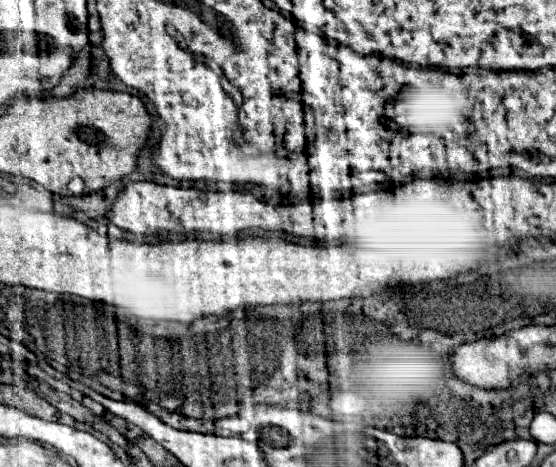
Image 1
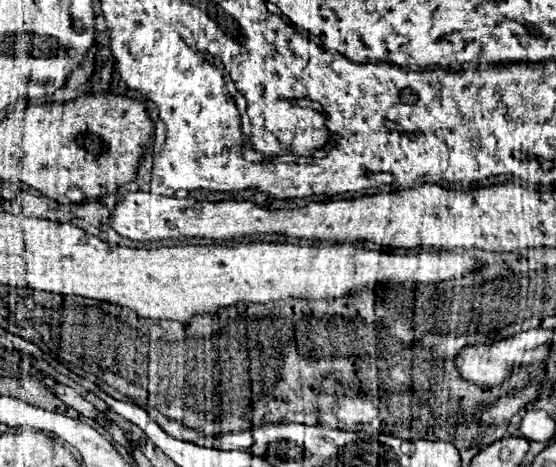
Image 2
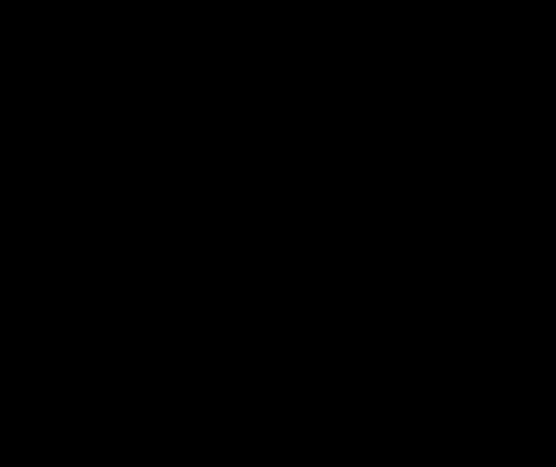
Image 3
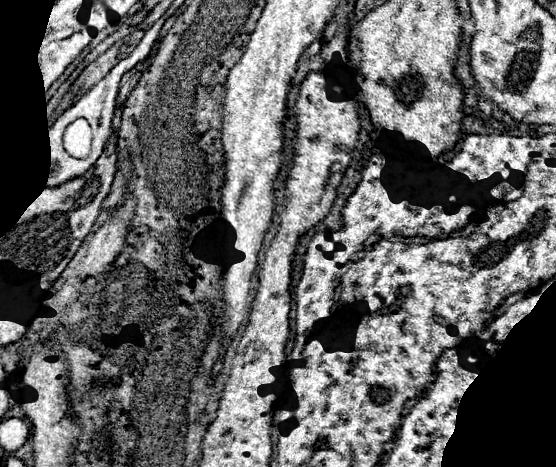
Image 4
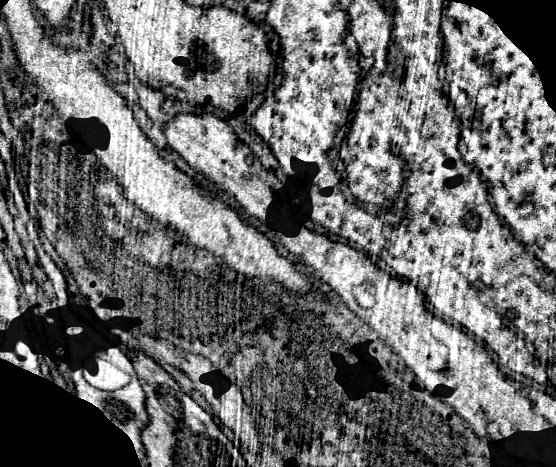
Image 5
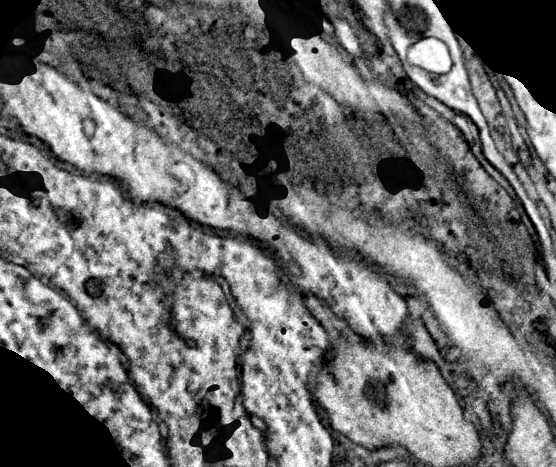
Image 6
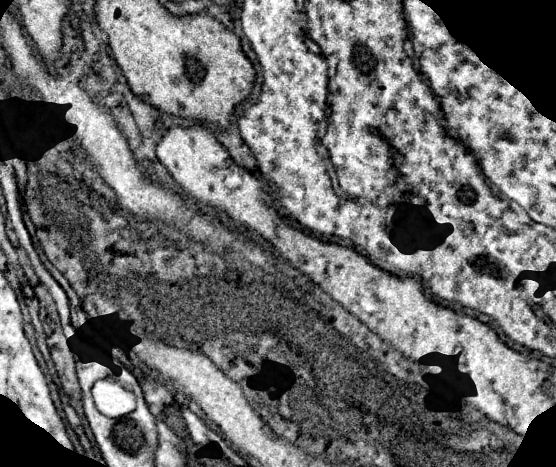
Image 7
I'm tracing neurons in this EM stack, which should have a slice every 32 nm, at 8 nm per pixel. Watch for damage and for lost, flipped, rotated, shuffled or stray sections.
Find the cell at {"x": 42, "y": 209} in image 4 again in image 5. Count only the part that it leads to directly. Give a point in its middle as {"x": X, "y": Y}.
{"x": 191, "y": 459}

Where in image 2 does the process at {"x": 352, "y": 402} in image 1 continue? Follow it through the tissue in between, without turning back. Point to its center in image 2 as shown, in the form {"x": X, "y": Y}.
{"x": 352, "y": 410}

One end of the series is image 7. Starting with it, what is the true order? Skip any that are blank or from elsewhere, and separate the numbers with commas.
7, 6, 5, 4, 2, 1

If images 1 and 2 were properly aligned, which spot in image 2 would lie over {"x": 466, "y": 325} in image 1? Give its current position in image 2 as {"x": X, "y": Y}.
{"x": 472, "y": 326}

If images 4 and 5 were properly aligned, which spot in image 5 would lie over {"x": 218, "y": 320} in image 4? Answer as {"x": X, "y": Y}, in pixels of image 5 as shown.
{"x": 315, "y": 314}

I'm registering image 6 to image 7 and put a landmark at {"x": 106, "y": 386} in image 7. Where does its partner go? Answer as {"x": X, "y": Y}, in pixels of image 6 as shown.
{"x": 438, "y": 68}

